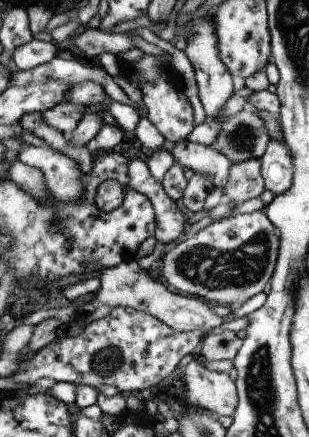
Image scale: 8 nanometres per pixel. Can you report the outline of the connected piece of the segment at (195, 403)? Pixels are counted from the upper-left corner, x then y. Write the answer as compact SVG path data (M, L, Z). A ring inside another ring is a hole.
M191 360L182 374L187 401L192 410L213 411L233 417L239 405L238 387L227 372L211 371L205 362Z

